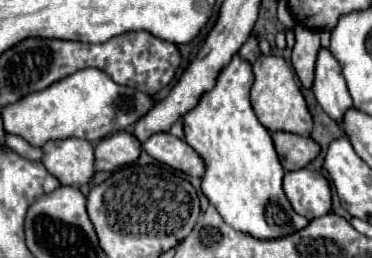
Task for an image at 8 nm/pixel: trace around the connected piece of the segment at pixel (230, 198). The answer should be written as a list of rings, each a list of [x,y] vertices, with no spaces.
[[[239,53],[233,55],[231,63],[227,67],[223,67],[217,75],[215,87],[207,93],[201,95],[199,103],[187,113],[183,115],[183,131],[185,131],[185,141],[205,159],[205,175],[203,175],[203,193],[207,195],[209,203],[217,207],[217,211],[221,213],[221,217],[225,219],[225,223],[229,223],[233,229],[249,233],[253,237],[259,239],[271,239],[271,237],[283,237],[289,233],[295,233],[299,229],[303,229],[309,221],[301,215],[297,215],[289,203],[289,199],[285,197],[283,191],[283,177],[285,171],[279,163],[279,155],[275,151],[271,133],[267,131],[267,127],[263,127],[251,107],[249,101],[249,91],[253,85],[253,67],[249,61],[245,61]]]

